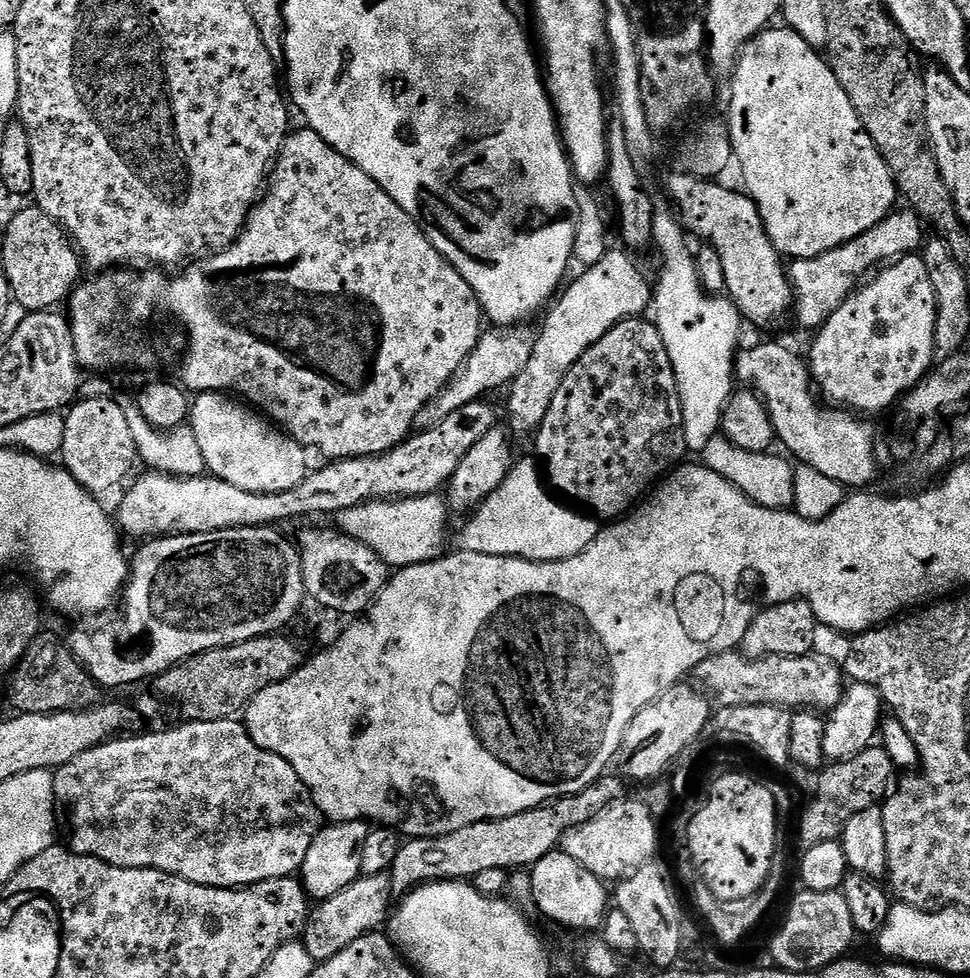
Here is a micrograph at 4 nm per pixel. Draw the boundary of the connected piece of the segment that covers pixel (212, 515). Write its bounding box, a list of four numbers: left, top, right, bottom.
[118,399,497,538]

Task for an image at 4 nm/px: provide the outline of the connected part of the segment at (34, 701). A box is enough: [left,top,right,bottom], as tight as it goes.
[8,642,102,714]

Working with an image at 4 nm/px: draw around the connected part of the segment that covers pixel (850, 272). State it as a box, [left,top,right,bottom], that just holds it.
[787,210,926,330]

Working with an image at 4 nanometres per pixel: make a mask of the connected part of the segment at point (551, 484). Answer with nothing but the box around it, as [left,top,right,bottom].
[534,319,690,522]

